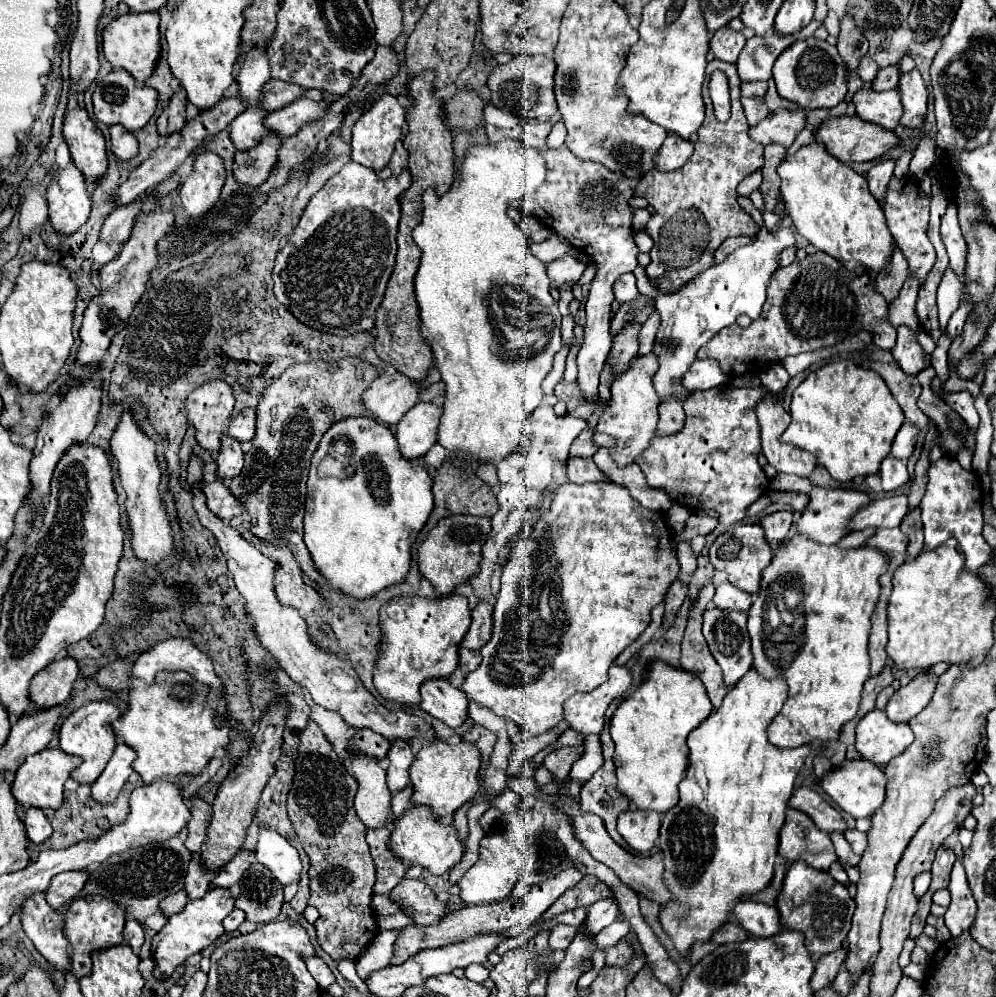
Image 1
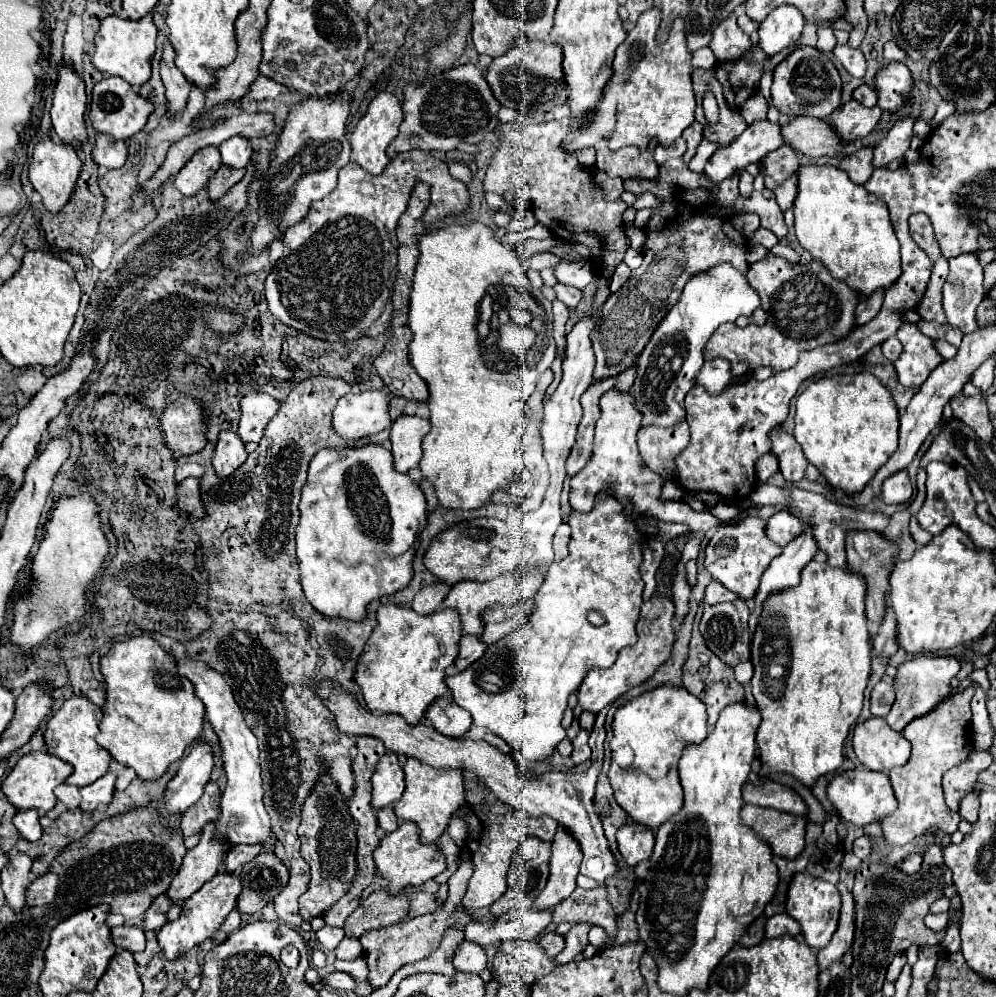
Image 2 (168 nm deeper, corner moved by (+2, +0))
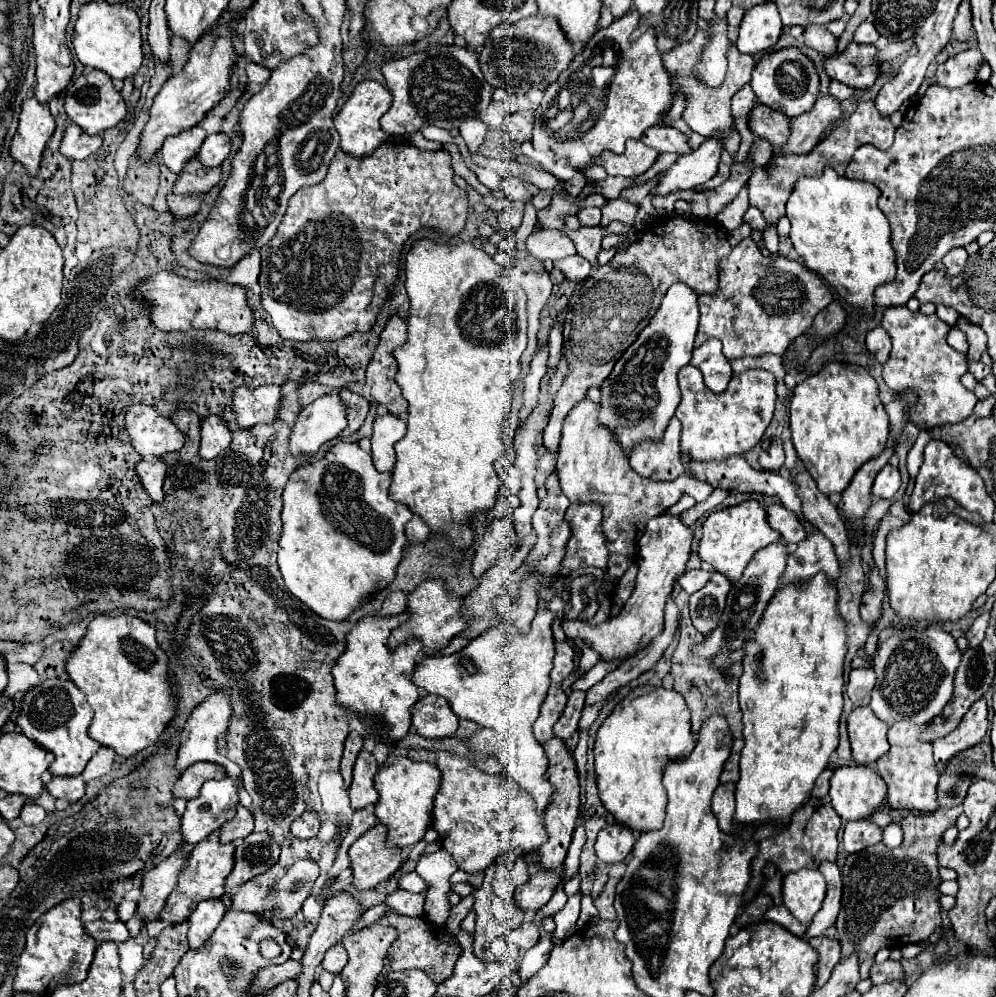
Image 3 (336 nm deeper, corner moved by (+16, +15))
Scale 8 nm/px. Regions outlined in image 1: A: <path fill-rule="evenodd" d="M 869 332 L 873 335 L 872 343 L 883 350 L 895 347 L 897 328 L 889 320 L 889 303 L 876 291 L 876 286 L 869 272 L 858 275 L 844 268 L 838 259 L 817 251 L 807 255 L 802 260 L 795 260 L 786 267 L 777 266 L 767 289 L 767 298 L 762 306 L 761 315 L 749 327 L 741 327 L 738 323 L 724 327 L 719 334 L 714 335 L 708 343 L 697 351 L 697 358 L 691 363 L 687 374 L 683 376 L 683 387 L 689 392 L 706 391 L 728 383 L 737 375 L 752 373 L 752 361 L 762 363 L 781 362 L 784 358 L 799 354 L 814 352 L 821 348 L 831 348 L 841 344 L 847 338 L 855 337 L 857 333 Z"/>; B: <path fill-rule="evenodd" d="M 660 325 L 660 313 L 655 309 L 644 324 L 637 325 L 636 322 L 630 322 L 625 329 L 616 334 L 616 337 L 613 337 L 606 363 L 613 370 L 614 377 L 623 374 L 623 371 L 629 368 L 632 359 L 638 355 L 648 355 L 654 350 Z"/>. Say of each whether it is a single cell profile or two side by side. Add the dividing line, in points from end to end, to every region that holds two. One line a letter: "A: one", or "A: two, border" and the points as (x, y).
A: two, border (696, 358), (712, 358), (728, 379)
B: two, border (639, 325), (639, 332), (637, 334), (638, 349), (635, 353), (637, 355)

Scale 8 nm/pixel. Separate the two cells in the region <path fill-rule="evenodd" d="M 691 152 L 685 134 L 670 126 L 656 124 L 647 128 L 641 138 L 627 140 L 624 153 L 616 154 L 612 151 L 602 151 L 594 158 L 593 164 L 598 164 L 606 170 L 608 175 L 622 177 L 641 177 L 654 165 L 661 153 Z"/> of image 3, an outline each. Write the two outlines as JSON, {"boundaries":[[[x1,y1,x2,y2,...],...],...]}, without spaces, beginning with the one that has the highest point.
{"boundaries":[[[656,124,654,127,647,128,639,140,660,153,681,153,681,155,685,155,691,152,685,134,670,126]],[[627,140,624,153,616,154,612,151,602,151,594,158,593,164,598,164,606,170,608,175,622,177,641,177,654,165,660,152,643,144,641,140]]]}

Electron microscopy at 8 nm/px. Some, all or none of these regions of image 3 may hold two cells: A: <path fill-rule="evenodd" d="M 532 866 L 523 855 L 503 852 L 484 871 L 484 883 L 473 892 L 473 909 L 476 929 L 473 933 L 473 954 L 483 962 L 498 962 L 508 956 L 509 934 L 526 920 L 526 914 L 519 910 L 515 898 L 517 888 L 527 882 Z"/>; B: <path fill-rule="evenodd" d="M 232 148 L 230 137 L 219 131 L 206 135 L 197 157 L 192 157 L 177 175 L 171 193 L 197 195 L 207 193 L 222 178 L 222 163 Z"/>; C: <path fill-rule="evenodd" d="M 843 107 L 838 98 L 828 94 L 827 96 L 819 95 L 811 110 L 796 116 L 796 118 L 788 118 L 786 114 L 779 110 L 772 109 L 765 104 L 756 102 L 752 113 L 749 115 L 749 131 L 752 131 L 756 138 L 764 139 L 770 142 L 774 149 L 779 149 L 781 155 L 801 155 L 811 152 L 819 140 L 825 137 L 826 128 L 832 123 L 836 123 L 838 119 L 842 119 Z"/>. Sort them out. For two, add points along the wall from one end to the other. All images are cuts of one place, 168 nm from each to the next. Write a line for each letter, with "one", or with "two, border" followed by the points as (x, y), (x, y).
A: one
B: two, border (198, 157), (206, 166), (220, 165)
C: two, border (791, 119), (790, 134), (786, 143), (779, 149)

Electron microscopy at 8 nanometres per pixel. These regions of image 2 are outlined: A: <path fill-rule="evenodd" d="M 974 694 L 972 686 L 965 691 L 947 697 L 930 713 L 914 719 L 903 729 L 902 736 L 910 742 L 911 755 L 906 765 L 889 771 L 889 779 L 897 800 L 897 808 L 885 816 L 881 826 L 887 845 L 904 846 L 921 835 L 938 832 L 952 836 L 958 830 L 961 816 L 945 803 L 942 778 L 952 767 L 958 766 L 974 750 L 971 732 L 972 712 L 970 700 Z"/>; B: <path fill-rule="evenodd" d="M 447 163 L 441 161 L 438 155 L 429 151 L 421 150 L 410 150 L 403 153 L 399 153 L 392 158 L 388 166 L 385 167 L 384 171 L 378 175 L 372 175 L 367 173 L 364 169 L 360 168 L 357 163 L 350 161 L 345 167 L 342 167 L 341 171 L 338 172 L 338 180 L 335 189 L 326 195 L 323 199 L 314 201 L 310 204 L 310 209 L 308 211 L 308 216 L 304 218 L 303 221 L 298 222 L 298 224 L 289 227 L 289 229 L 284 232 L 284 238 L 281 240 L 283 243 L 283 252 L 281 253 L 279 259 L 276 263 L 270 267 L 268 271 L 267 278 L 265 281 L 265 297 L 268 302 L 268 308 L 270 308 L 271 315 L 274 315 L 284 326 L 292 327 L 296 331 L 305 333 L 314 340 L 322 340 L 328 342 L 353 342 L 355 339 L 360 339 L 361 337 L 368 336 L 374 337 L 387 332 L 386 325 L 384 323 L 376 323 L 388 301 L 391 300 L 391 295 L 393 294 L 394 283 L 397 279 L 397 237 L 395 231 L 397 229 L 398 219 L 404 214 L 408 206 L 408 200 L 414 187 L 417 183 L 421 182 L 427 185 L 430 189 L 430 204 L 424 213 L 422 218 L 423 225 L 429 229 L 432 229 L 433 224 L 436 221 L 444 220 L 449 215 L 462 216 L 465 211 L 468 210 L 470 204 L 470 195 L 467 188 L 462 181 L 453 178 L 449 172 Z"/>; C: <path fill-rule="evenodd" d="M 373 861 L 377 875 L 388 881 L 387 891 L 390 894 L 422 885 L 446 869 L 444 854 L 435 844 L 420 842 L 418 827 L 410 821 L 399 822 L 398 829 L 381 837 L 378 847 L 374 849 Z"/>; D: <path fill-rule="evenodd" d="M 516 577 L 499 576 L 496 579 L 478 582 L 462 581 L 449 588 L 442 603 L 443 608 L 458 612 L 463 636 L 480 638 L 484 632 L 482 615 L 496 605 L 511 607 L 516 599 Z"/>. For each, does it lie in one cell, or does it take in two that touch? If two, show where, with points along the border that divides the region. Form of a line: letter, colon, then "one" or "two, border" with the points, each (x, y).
A: one
B: one
C: one
D: one

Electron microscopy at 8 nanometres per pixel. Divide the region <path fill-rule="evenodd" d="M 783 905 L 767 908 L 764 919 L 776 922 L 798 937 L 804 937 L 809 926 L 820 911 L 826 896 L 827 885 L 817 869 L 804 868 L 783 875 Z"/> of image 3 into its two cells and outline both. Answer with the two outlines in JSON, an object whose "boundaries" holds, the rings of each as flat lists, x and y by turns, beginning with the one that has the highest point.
{"boundaries":[[[804,868,783,875,783,905,801,924,809,926,820,911,826,896,827,885,817,869]],[[784,905,768,907,767,912,764,913,764,919,784,926,789,932,792,932,792,934,798,937,804,937,804,933,806,933,807,930,807,926,798,922,798,920,792,916,790,910]]]}

